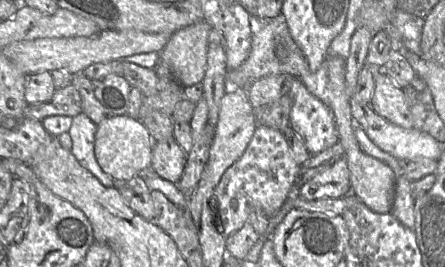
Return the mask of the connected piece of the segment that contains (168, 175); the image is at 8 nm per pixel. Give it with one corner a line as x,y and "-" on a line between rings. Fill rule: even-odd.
174,137
155,142
150,169
162,179
177,184
185,169
187,154

